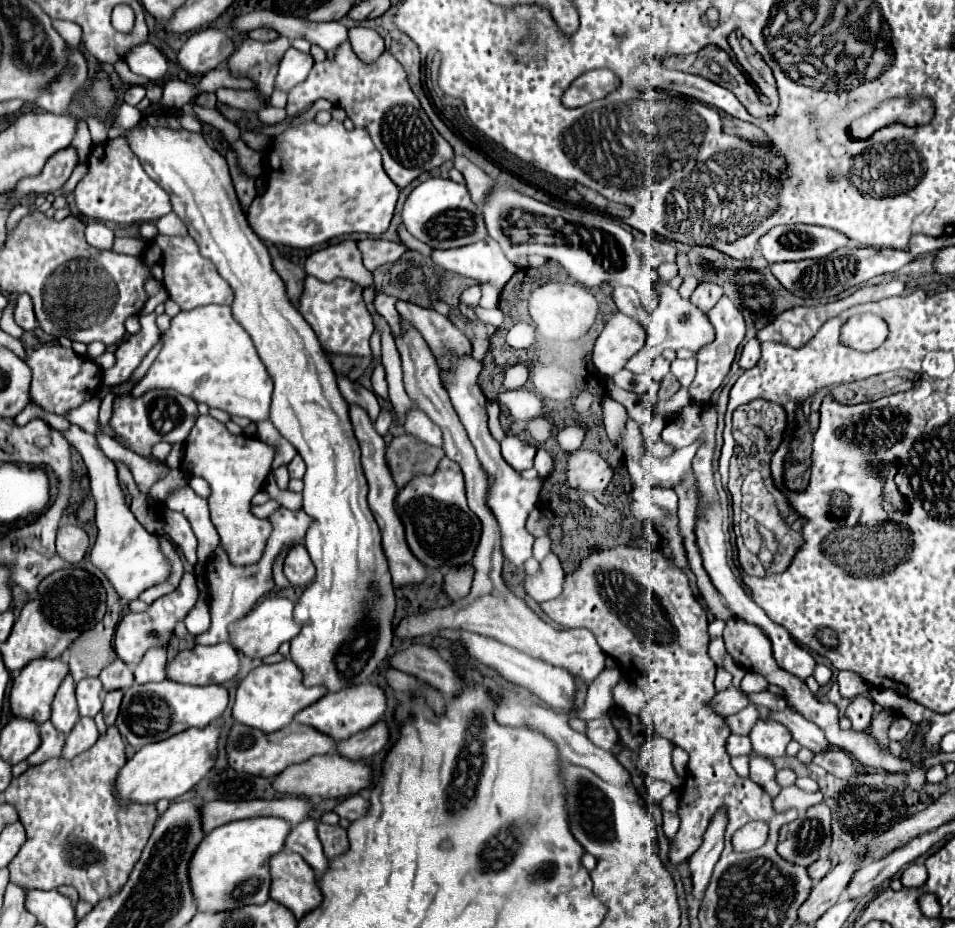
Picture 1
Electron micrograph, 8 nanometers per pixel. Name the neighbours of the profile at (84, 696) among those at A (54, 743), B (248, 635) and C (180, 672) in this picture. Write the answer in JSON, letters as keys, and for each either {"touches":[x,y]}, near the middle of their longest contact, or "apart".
{"A":"apart","B":"apart","C":"apart"}

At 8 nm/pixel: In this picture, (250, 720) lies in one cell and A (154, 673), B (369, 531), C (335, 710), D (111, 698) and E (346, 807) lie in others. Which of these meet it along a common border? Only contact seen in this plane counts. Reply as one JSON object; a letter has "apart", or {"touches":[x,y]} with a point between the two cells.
{"A":"apart","B":{"touches":[302,679]},"C":{"touches":[308,705]},"D":"apart","E":"apart"}

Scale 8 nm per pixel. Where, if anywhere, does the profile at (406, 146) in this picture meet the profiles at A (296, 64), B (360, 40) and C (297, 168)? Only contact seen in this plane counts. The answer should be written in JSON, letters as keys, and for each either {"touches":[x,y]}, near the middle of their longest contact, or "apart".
{"A":{"touches":[303,80]},"B":{"touches":[362,59]},"C":{"touches":[380,154]}}

